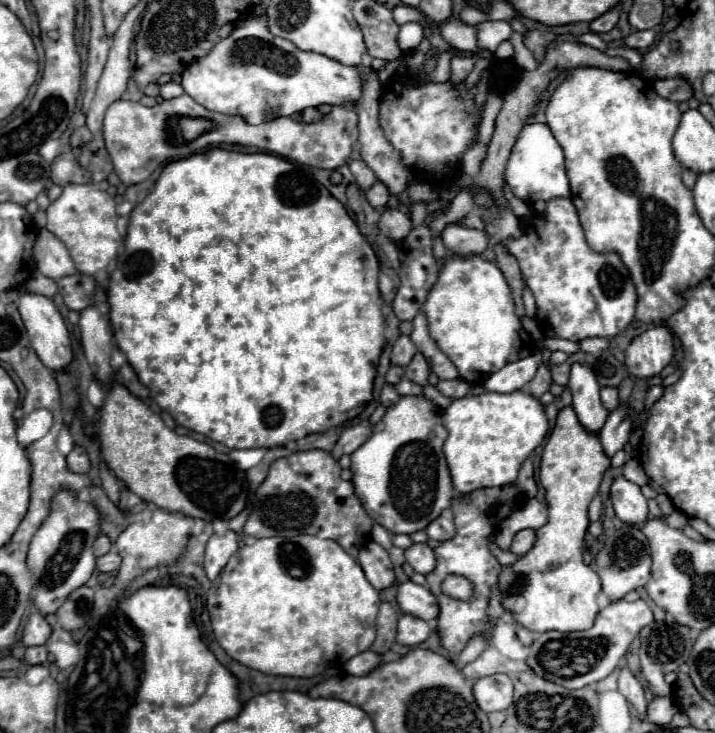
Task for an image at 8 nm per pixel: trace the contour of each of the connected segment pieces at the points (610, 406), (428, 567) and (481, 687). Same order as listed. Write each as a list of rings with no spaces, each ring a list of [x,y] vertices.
[[[603,387],[603,389],[601,389],[601,403],[603,403],[603,407],[605,407],[607,411],[617,409],[617,405],[619,405],[619,393],[617,393],[617,389],[613,389],[613,387]]]
[[[413,543],[409,549],[405,549],[405,561],[421,575],[435,569],[435,553],[427,543]]]
[[[507,675],[481,677],[473,685],[473,697],[485,713],[505,711],[513,703],[513,683]]]

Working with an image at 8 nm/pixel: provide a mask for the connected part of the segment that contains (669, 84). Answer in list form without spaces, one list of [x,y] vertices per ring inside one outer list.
[[[659,79],[653,83],[653,87],[663,99],[669,99],[673,103],[691,99],[691,89],[683,79]]]

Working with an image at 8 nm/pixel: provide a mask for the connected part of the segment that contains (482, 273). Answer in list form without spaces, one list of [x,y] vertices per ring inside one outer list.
[[[449,257],[423,305],[429,335],[461,371],[461,379],[481,385],[505,363],[523,359],[535,351],[535,343],[515,315],[511,289],[497,265],[481,257]]]

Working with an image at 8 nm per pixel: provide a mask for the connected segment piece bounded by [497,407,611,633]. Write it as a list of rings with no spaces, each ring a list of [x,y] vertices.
[[[563,407],[557,415],[557,423],[543,449],[541,471],[539,471],[539,479],[541,479],[541,485],[545,487],[545,497],[549,505],[549,523],[537,529],[535,547],[529,553],[525,553],[517,563],[513,563],[511,567],[505,567],[497,583],[503,595],[503,607],[509,609],[515,615],[515,621],[521,623],[523,627],[539,633],[545,633],[545,631],[573,633],[573,631],[587,631],[589,627],[593,627],[593,621],[599,611],[597,597],[601,593],[601,581],[599,581],[599,575],[589,565],[583,563],[581,547],[589,527],[589,519],[587,519],[589,501],[597,495],[597,489],[603,479],[603,471],[607,471],[609,467],[611,467],[611,459],[605,455],[599,437],[589,433],[579,423],[573,407]]]

